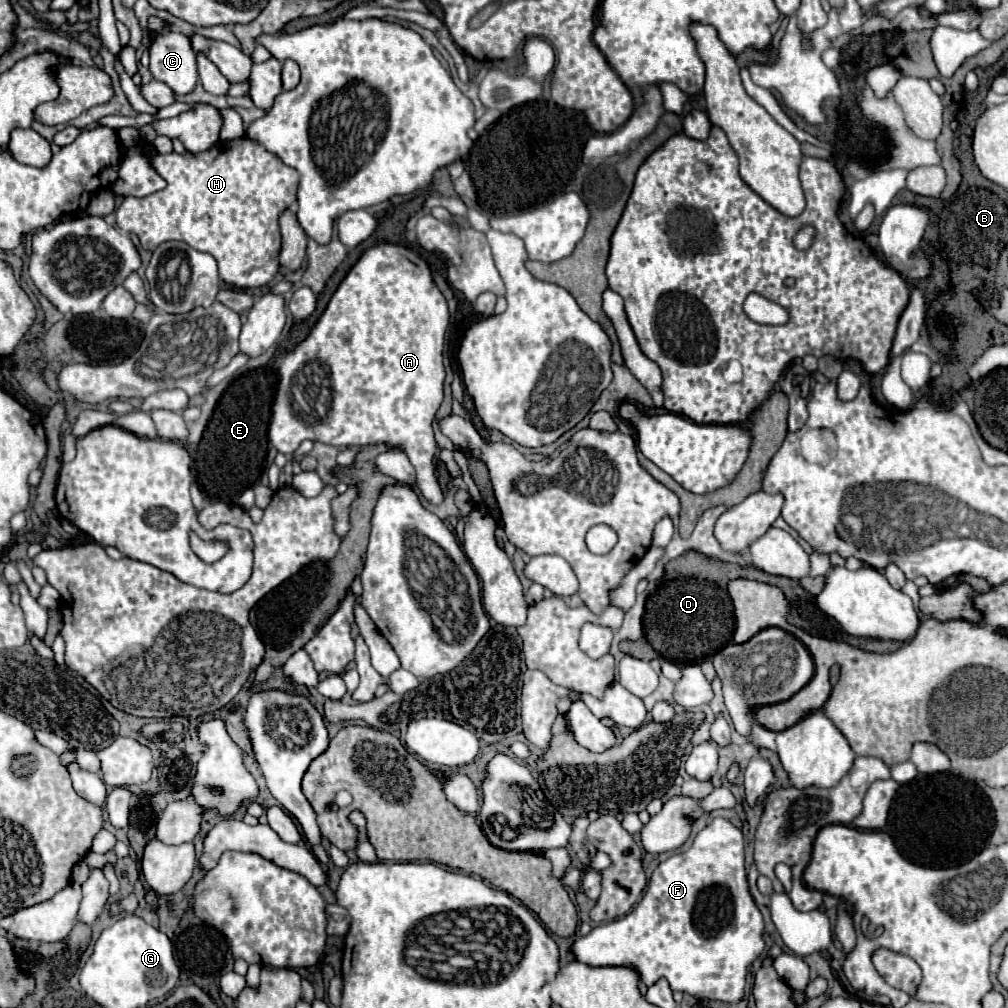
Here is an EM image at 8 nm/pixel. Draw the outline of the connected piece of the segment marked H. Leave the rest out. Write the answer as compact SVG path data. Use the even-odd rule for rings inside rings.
M246 137L234 141L218 141L210 151L198 155L156 155L152 159L152 165L168 185L166 189L142 199L126 197L116 211L116 223L120 229L136 233L142 247L150 251L160 243L174 239L184 241L198 251L210 253L218 261L220 279L238 289L262 287L276 277L280 269L278 257L282 249L278 215L294 203L298 189L298 173L292 167L284 165L276 155L268 153L262 145Z

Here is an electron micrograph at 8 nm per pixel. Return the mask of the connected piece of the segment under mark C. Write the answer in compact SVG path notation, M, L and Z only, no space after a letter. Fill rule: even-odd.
M174 31L158 35L148 53L154 79L166 83L176 95L186 95L196 87L196 53L186 35Z

